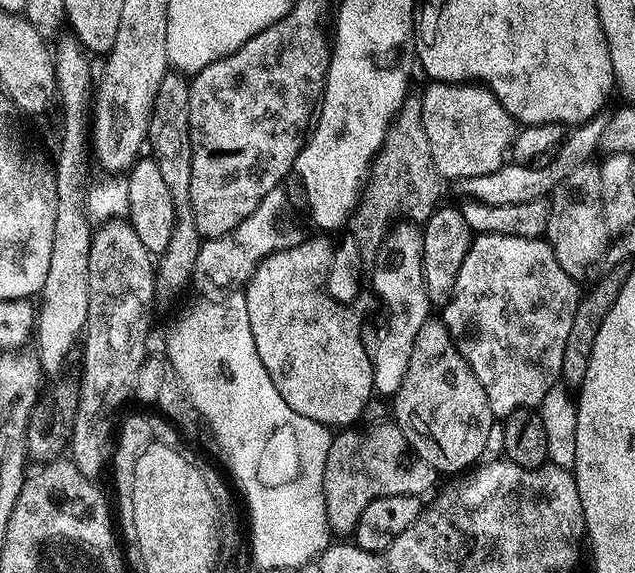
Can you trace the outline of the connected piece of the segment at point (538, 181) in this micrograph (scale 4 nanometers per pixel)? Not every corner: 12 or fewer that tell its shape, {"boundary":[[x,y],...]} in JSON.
{"boundary":[[611,113],[574,126],[549,167],[504,163],[464,177],[470,198],[500,205],[546,198],[600,152]]}

